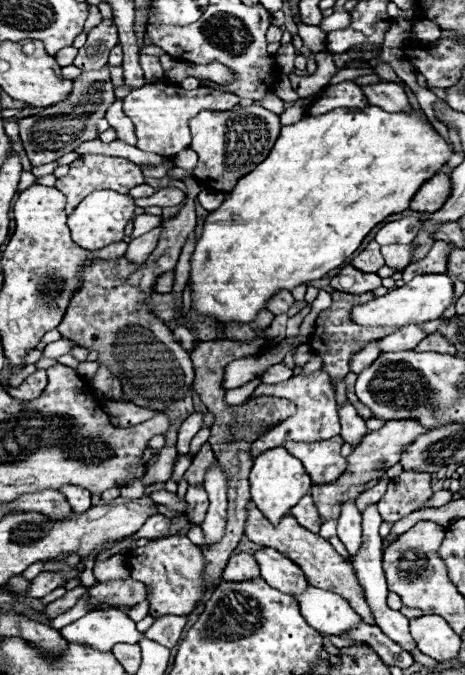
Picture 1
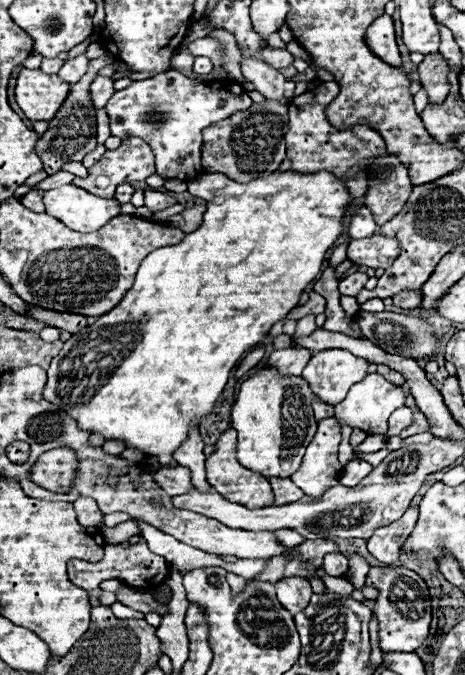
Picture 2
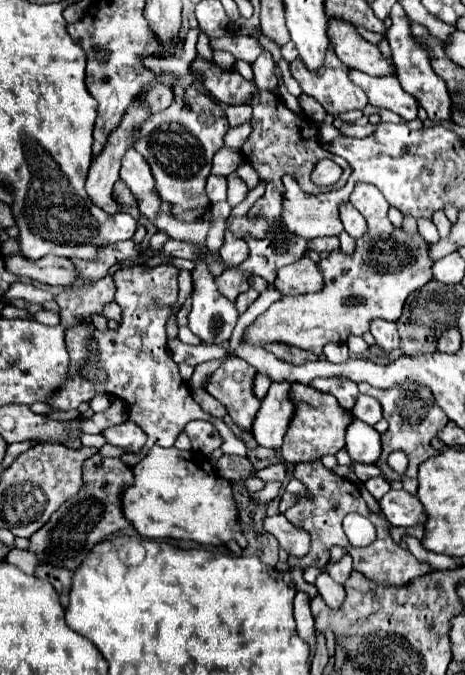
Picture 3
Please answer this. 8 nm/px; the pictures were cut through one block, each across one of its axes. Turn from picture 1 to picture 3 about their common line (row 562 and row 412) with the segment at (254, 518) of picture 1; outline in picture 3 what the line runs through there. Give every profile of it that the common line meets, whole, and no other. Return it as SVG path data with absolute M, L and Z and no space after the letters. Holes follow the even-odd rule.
M294 384L292 386L292 402L296 406L294 418L290 422L288 434L284 436L284 444L282 444L282 458L290 464L298 464L298 462L314 462L320 460L322 456L328 454L336 454L338 450L344 448L344 434L346 428L350 426L350 422L354 420L350 410L342 410L342 406L338 404L338 400L330 394L322 394L310 386L304 384Z

